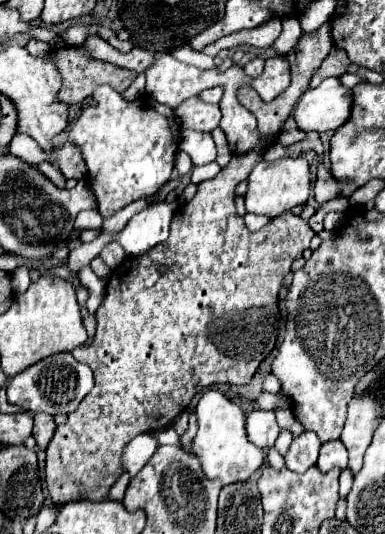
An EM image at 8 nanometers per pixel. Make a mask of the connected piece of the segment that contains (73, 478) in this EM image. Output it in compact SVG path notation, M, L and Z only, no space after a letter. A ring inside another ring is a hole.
M326 21L320 29L302 33L300 41L284 55L284 59L290 63L292 81L282 95L266 103L248 87L240 89L240 101L254 113L258 129L264 133L260 145L244 155L232 155L230 163L222 167L214 179L202 181L198 185L192 201L174 213L168 241L152 247L148 253L144 253L144 257L126 259L110 273L106 297L96 311L96 335L88 347L76 347L72 351L76 361L92 369L94 387L82 399L78 409L56 427L56 433L46 449L46 485L52 503L64 505L76 499L106 499L112 483L122 475L118 459L124 445L132 437L144 431L170 427L172 419L188 407L192 397L212 383L250 383L260 361L274 349L278 333L278 291L282 279L290 271L290 265L302 257L302 251L310 247L314 231L310 229L308 221L292 213L282 213L260 231L246 229L244 219L236 213L234 207L234 189L248 177L254 165L264 159L268 145L276 143L284 121L292 113L292 107L308 89L312 73L318 69L320 61L332 47L332 27L330 21ZM160 265L168 267L166 273L158 273Z

